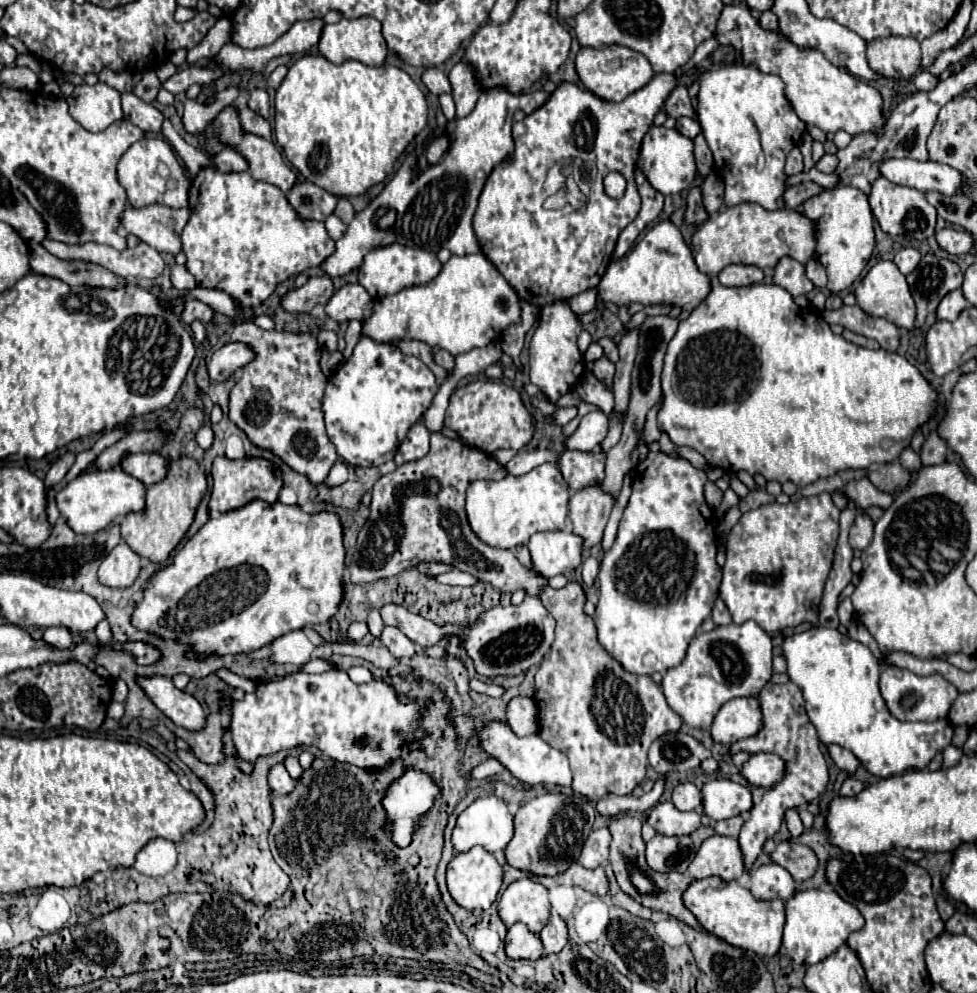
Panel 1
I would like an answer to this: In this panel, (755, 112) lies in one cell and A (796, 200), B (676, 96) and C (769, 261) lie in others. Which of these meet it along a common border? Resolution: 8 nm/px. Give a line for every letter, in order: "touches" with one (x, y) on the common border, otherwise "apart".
A: touches (783, 198)
B: touches (694, 108)
C: touches (755, 203)

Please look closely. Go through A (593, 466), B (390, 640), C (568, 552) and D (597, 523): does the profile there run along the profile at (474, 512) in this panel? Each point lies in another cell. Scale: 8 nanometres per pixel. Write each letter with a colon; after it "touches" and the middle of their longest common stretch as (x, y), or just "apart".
A: touches (563, 478)
B: apart
C: touches (543, 531)
D: touches (567, 503)

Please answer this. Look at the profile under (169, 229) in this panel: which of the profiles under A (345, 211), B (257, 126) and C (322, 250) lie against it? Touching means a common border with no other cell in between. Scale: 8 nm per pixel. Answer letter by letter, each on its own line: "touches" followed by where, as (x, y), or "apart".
A: apart
B: apart
C: touches (184, 228)

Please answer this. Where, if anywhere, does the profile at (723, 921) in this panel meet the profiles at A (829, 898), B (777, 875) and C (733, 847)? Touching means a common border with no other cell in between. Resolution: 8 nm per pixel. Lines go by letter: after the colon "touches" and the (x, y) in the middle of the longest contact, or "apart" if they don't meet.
A: touches (783, 925)
B: touches (761, 899)
C: touches (718, 877)

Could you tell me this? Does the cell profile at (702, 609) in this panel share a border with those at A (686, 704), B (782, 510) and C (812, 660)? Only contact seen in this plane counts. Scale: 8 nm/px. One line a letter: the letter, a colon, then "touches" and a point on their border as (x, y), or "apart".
A: touches (685, 652)
B: touches (720, 581)
C: apart

